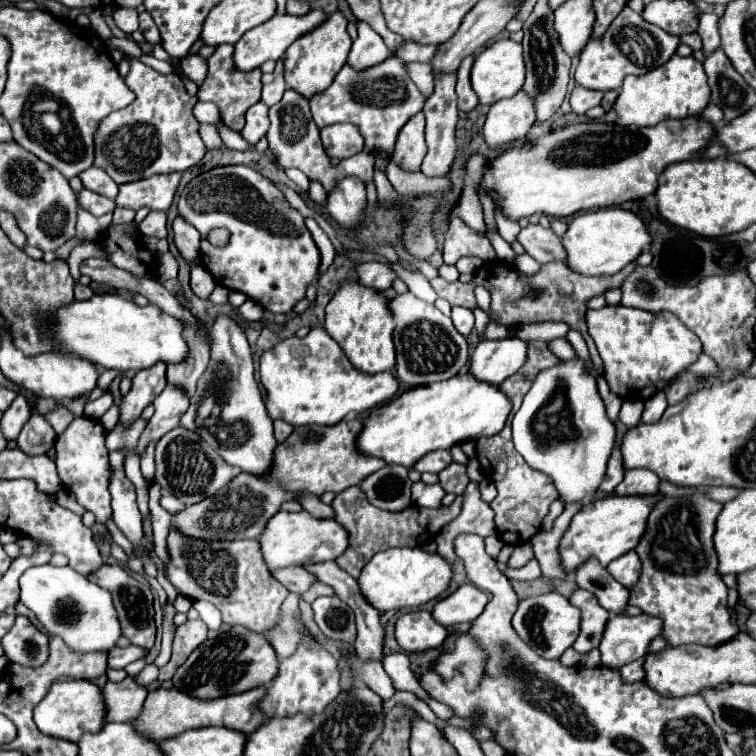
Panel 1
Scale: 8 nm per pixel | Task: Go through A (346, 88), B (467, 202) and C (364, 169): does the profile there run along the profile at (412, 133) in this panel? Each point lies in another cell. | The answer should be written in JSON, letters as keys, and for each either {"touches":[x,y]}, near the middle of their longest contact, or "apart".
{"A":{"touches":[400,130]},"B":"apart","C":"apart"}

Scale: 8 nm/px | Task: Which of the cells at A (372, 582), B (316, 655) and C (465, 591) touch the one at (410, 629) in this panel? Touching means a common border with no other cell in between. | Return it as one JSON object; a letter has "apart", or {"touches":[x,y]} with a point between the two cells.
{"A":{"touches":[411,609]},"B":"apart","C":{"touches":[437,621]}}

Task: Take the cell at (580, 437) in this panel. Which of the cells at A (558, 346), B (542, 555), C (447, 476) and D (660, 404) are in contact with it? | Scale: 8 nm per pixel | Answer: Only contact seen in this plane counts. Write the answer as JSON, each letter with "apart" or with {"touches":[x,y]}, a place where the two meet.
{"A":{"touches":[569,359]},"B":{"touches":[575,502]},"C":"apart","D":"apart"}

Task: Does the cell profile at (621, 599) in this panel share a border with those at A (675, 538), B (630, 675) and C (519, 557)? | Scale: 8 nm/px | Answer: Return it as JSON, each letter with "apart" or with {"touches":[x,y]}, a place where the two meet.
{"A":{"touches":[629,597]},"B":"apart","C":"apart"}

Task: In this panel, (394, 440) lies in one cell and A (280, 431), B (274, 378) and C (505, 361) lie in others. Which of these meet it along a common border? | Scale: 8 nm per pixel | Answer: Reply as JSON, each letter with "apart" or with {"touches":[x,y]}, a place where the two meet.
{"A":"apart","B":{"touches":[379,405]},"C":{"touches":[481,380]}}

